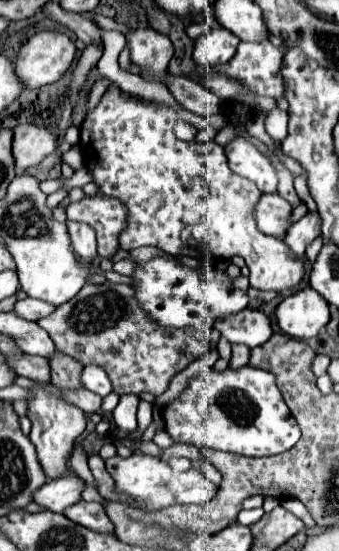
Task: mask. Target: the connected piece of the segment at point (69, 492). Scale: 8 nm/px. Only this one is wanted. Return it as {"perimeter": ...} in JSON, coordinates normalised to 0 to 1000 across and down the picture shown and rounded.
{"perimeter":[[[224,866],[142,873],[112,891],[100,891],[100,909],[142,927],[183,931],[201,917],[218,917],[224,909],[236,909],[242,884],[248,884],[242,873]]]}

